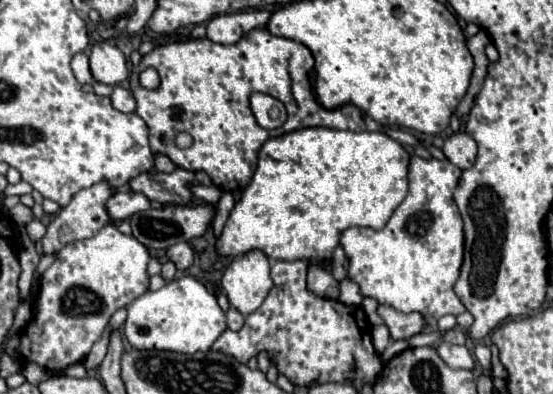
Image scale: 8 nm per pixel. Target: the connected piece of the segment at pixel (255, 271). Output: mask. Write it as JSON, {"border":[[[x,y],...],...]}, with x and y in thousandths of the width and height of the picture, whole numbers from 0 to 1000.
{"border":[[[454,635],[425,655],[407,685],[400,721],[418,777],[439,802],[461,792],[494,726],[483,650],[472,635]]]}

